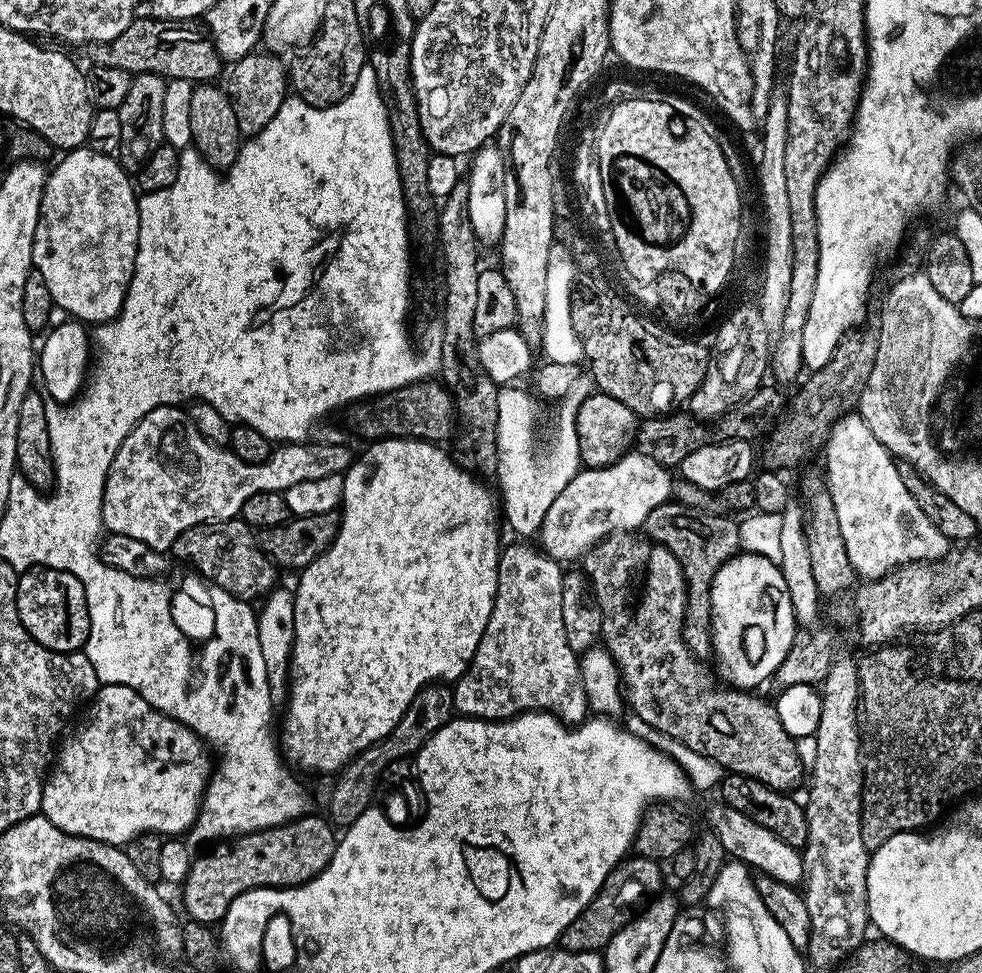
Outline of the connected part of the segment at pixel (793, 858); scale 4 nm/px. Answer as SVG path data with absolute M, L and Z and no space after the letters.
M716 802L716 805L708 812L707 822L710 828L716 832L721 839L722 846L725 847L727 855L733 861L739 862L757 873L774 878L783 884L799 885L804 879L804 857L794 846L782 842L765 826L758 826L754 818L746 818L738 810L728 807L723 802Z

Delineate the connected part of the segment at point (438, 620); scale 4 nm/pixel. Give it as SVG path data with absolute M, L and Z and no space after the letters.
M374 440L367 447L361 456L359 453L358 459L348 471L343 473L344 499L339 513L340 529L334 542L299 573L300 581L294 584L294 646L288 667L288 698L283 709L284 729L278 732L278 744L289 765L297 764L308 772L339 773L359 752L392 733L402 714L406 714L406 706L410 706L424 685L459 680L474 658L476 641L482 638L484 624L490 622L498 586L502 512L497 497L492 497L491 490L480 481L483 479L457 464L451 451L443 452L439 443L430 440Z

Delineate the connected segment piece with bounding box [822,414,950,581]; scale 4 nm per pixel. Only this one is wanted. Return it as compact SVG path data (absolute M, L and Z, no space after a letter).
M845 414L841 416L832 425L828 435L828 443L822 449L823 456L824 464L828 467L828 472L826 471L828 489L832 495L834 510L838 510L838 526L842 526L842 542L846 542L846 554L850 558L852 569L856 571L857 577L863 578L865 581L876 580L879 576L885 576L887 572L893 572L895 568L899 568L902 564L935 562L943 560L945 556L949 555L950 542L946 538L946 534L942 534L942 530L938 530L938 526L934 526L934 522L930 522L930 518L926 518L926 514L922 514L922 506L918 506L918 502L914 502L910 490L906 490L906 482L904 481L902 471L900 472L901 465L897 463L888 448L882 446L882 442L878 442L878 438L874 438L874 430L870 430L870 426L866 426L866 422L862 417L858 414Z

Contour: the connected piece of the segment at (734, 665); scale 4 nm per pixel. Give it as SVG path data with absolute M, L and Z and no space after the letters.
M744 552L727 560L720 569L718 574L714 574L714 582L712 583L712 650L714 653L714 660L721 664L719 675L725 676L727 683L734 688L743 688L745 690L759 689L759 684L764 684L773 679L778 670L778 666L782 666L782 658L786 658L786 654L790 650L793 640L797 639L798 625L795 618L794 606L790 602L790 592L786 588L786 581L783 578L783 570L779 563L775 560L768 560L764 556L755 556L752 552Z

